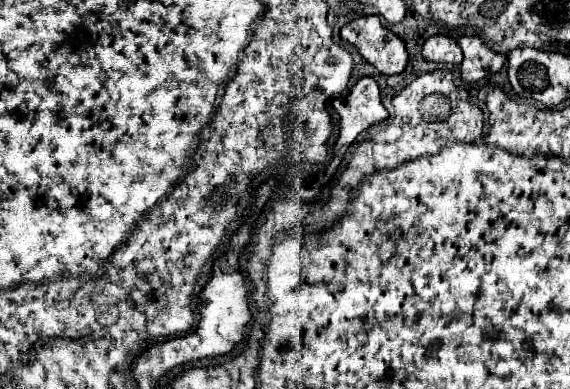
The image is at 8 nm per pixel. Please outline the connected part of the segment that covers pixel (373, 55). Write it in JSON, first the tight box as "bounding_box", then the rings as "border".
{"bounding_box":[340,17,408,75],"border":[[[360,17],[342,27],[340,37],[358,47],[358,53],[382,75],[398,75],[406,69],[408,51],[404,41],[378,25],[378,17]]]}

